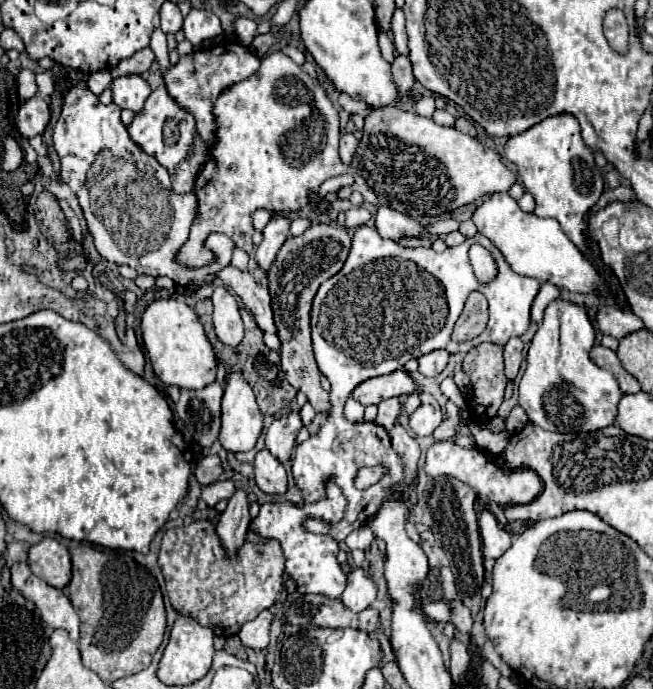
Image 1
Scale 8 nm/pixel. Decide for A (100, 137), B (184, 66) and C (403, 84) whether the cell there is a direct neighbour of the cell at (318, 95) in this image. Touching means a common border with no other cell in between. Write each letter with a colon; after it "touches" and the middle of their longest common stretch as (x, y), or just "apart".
A: touches (188, 235)
B: touches (221, 92)
C: apart

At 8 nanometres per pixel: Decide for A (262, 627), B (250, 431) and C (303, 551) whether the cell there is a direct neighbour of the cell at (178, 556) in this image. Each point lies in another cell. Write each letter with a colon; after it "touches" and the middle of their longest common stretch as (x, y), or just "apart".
A: touches (251, 619)
B: apart
C: touches (270, 540)

